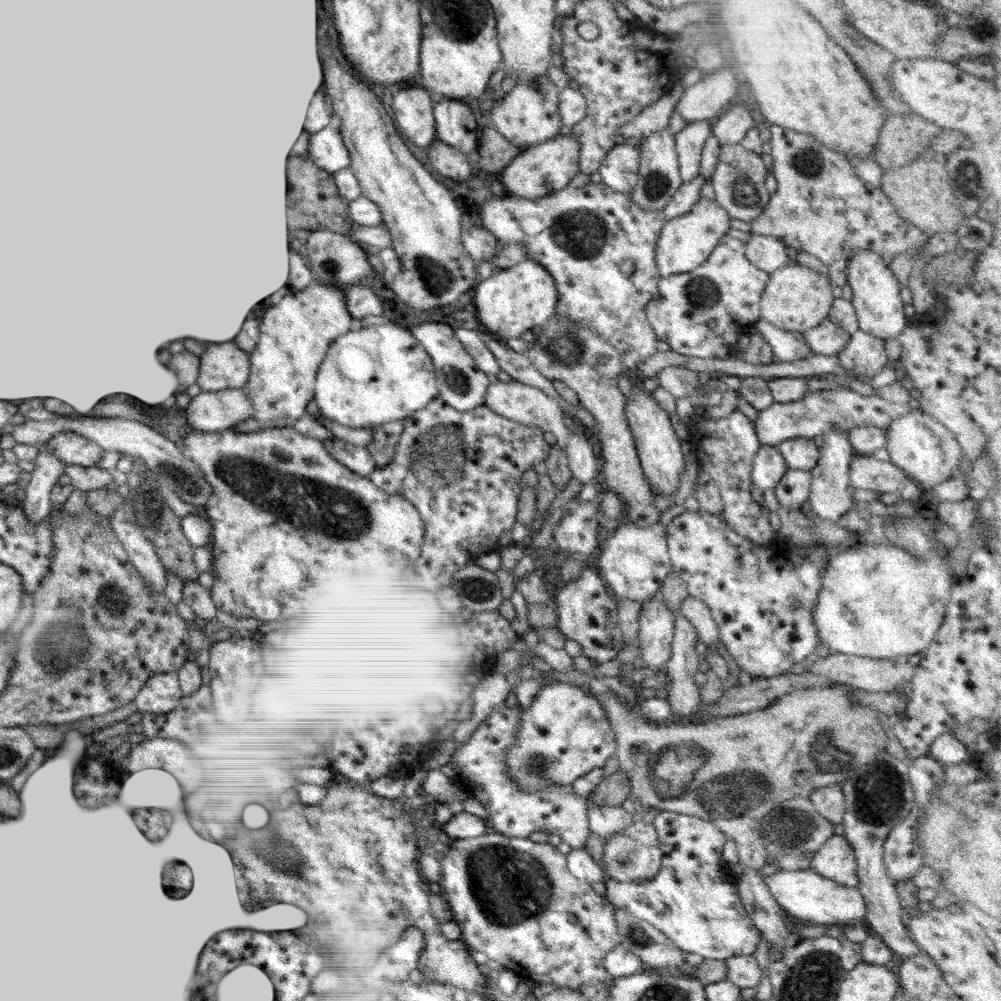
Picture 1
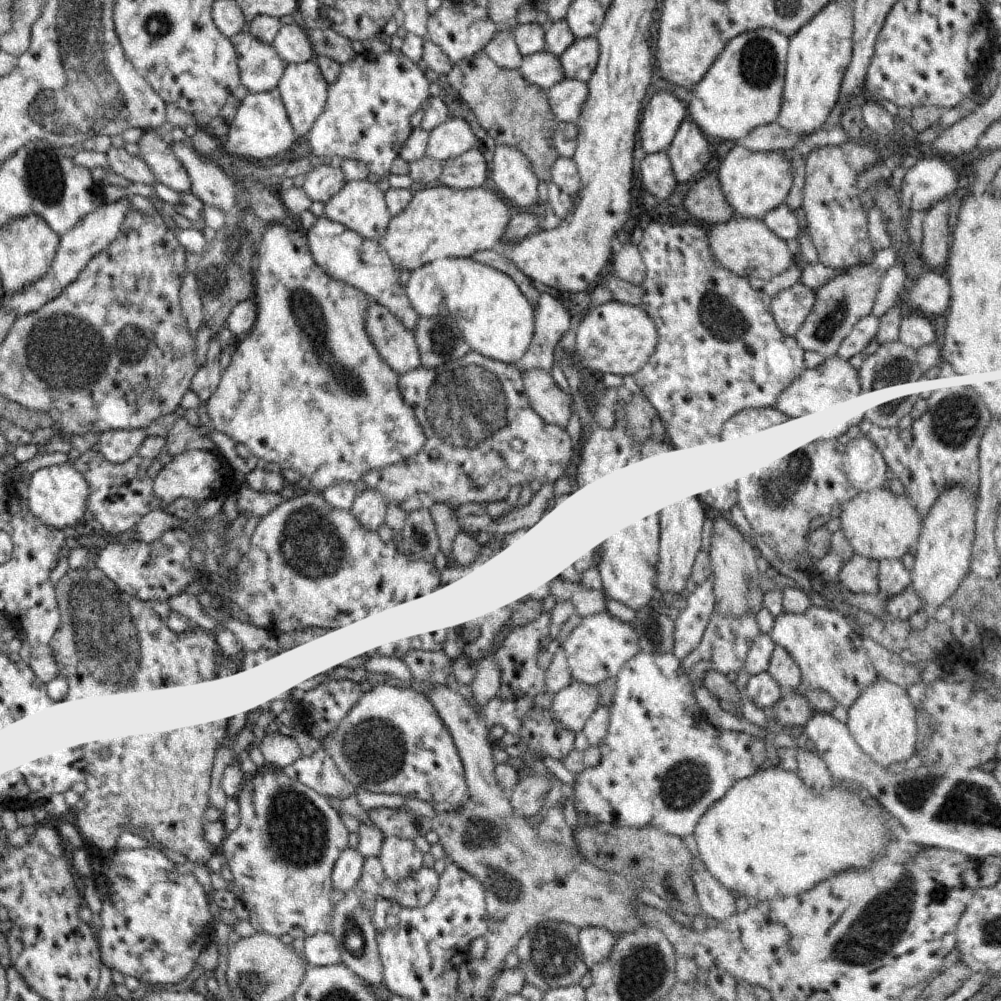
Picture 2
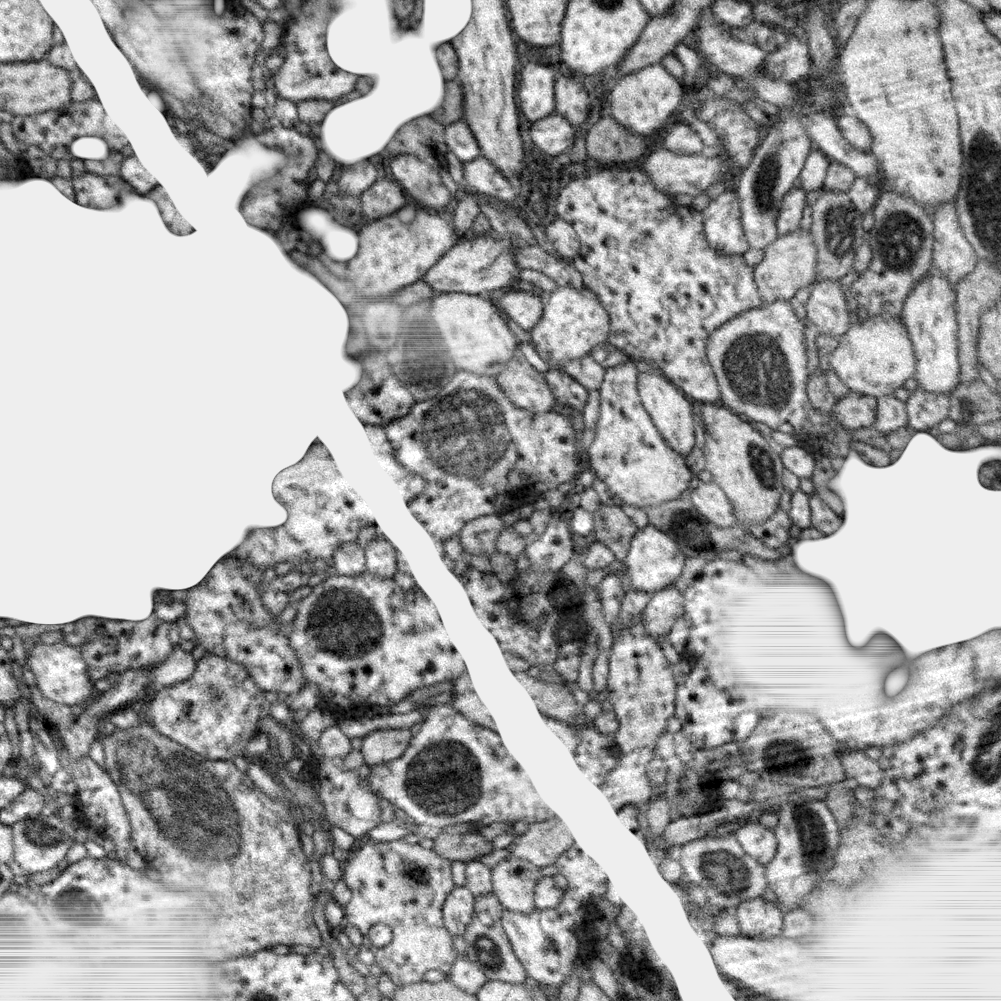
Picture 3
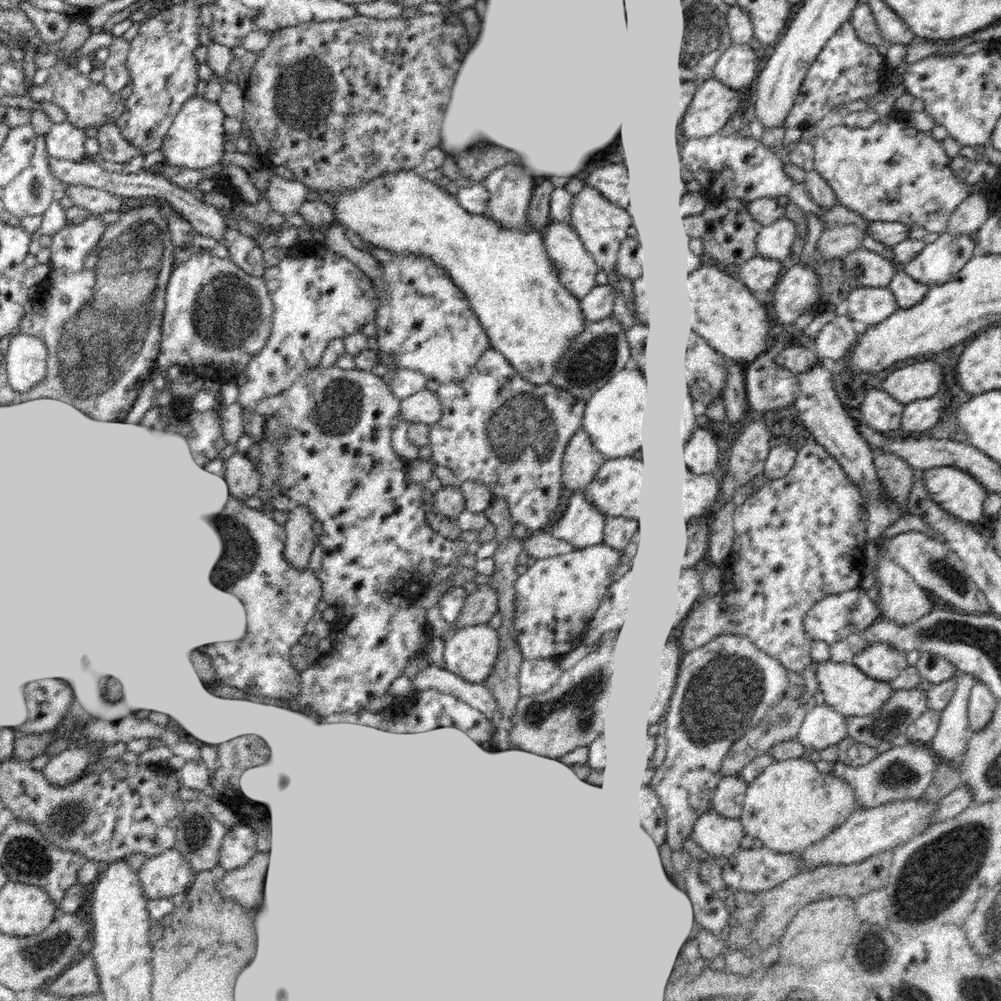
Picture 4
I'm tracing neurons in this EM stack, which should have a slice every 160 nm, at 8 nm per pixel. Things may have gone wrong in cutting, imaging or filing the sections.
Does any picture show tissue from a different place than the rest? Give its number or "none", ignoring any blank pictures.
none

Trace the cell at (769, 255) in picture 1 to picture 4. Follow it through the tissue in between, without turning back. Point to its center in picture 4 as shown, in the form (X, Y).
(823, 729)

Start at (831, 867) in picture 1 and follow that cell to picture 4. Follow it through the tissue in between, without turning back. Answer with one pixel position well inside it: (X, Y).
(166, 876)

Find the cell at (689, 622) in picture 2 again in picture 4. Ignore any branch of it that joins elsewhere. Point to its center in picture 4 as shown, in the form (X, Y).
(535, 677)

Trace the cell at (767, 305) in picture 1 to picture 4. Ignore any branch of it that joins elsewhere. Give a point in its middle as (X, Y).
(789, 807)

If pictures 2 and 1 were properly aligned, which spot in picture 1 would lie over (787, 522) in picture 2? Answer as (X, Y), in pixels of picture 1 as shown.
(726, 336)

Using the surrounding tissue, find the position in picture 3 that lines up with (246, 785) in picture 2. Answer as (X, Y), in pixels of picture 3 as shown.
(340, 858)

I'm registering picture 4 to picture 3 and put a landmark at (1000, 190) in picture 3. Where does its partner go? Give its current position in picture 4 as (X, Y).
(969, 856)

